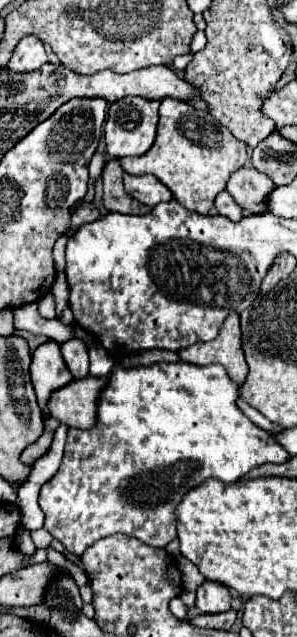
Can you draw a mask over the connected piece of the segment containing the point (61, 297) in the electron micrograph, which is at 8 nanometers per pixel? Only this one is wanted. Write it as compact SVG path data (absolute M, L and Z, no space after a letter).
M64 273L56 275L56 281L52 285L52 295L56 297L56 311L58 311L58 317L60 317L62 309L68 307L68 283L66 283Z

